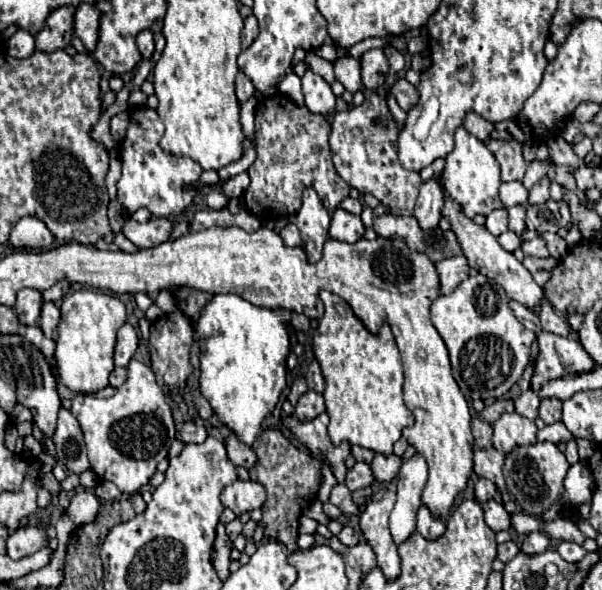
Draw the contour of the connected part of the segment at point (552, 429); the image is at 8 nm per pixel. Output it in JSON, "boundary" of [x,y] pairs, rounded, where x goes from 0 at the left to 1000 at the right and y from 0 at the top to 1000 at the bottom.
{"boundary":[[[922,715],[922,719],[912,719],[905,722],[902,729],[892,732],[892,742],[902,749],[902,746],[912,746],[912,749],[945,749],[952,742],[952,736],[939,725],[935,715]]]}

